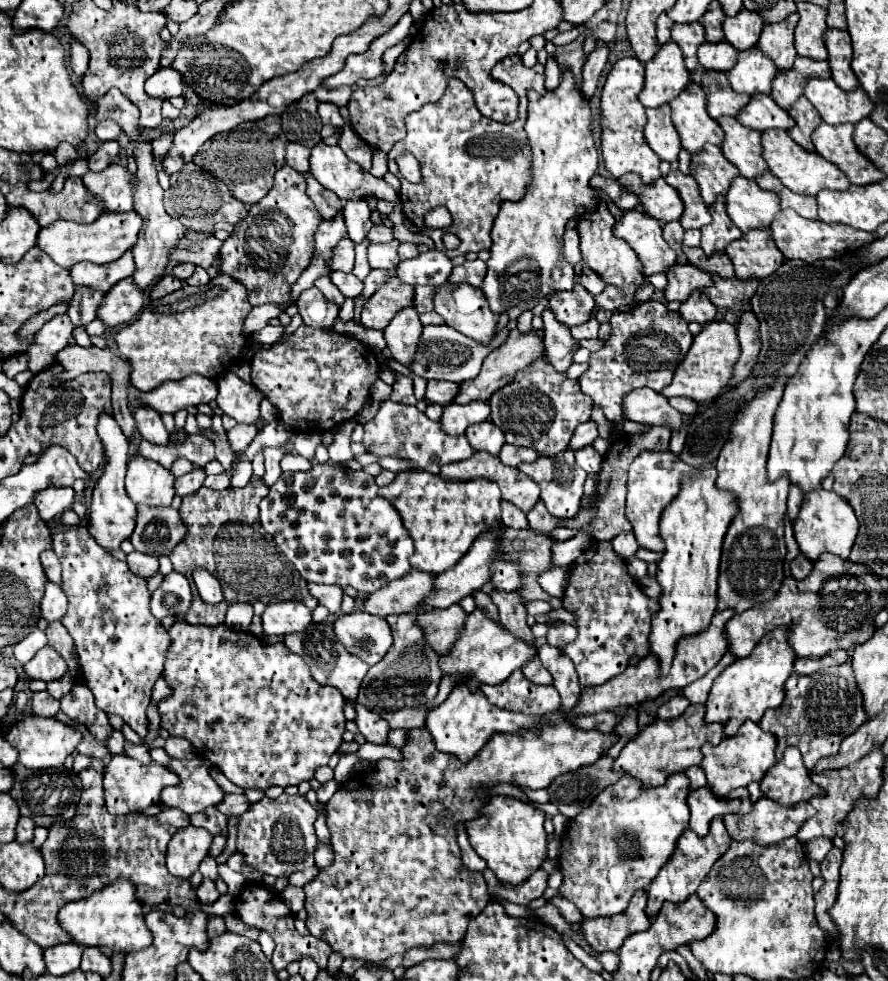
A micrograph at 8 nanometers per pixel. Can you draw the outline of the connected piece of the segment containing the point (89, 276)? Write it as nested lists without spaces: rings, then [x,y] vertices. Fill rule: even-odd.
[[[126,252],[122,258],[110,264],[94,264],[94,262],[78,262],[74,270],[70,268],[72,280],[76,286],[92,286],[96,290],[102,290],[104,294],[118,282],[136,270],[132,252]]]

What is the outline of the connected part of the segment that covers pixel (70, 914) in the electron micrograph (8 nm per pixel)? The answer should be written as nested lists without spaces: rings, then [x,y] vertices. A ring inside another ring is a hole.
[[[116,880],[92,896],[68,902],[60,908],[58,920],[76,944],[106,946],[110,950],[142,950],[152,944],[152,932],[144,922],[142,904],[136,898],[136,886],[130,880]]]

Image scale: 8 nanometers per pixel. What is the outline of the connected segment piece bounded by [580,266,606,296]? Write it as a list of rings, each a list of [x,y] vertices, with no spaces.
[[[586,266],[582,268],[582,274],[580,274],[580,284],[592,294],[592,296],[596,296],[596,294],[600,294],[602,290],[604,290],[604,280],[600,280],[600,278],[596,278],[596,274],[592,274],[592,270],[588,270]]]

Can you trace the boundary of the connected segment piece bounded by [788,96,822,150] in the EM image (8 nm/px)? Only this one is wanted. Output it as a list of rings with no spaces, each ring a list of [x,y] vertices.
[[[800,96],[800,98],[796,100],[796,104],[790,106],[788,114],[796,120],[796,130],[798,130],[798,134],[800,134],[800,136],[796,136],[794,140],[796,140],[800,146],[804,146],[806,150],[814,150],[810,136],[812,136],[814,128],[822,122],[820,116],[816,114],[816,108],[814,108],[804,96]]]

